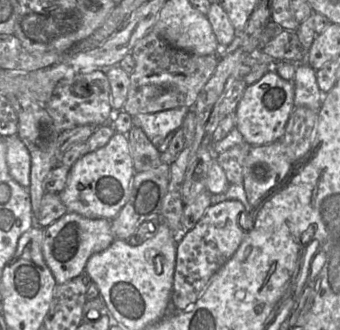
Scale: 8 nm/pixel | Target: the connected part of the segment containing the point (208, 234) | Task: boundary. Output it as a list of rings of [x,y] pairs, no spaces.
[[[226,200],[210,205],[201,219],[191,230],[186,231],[177,244],[175,270],[171,300],[176,310],[187,310],[201,296],[212,277],[234,256],[239,249],[245,232],[239,223],[240,215],[246,212],[243,204],[237,200]]]

